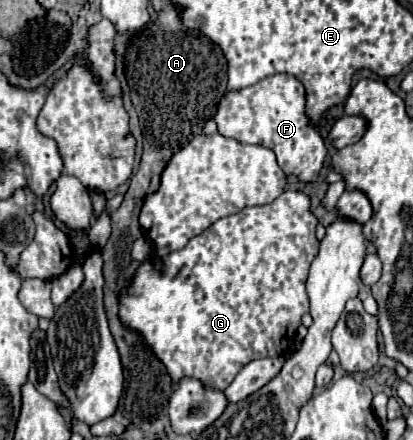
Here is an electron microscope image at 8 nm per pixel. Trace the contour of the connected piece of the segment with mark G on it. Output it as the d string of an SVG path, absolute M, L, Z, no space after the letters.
M286 190L282 192L272 204L264 204L264 206L250 206L240 210L238 214L220 218L218 222L214 222L210 228L206 228L202 234L194 236L182 250L170 252L166 256L160 258L162 268L156 268L154 262L142 262L134 274L134 278L130 280L130 286L126 286L126 290L122 290L120 298L118 298L118 318L122 318L122 326L126 326L128 330L138 330L138 334L142 334L142 340L146 342L146 346L150 346L150 350L154 350L156 358L166 366L174 386L178 386L178 382L182 378L196 378L200 380L206 388L212 390L226 390L226 386L230 386L230 382L234 380L234 376L252 360L258 358L266 358L266 356L280 356L288 350L290 342L296 336L296 328L300 326L300 318L302 314L308 312L308 296L306 296L306 278L308 278L308 268L312 264L312 260L318 254L318 238L316 238L316 224L318 220L314 218L314 214L310 212L310 198L302 192L292 192Z

